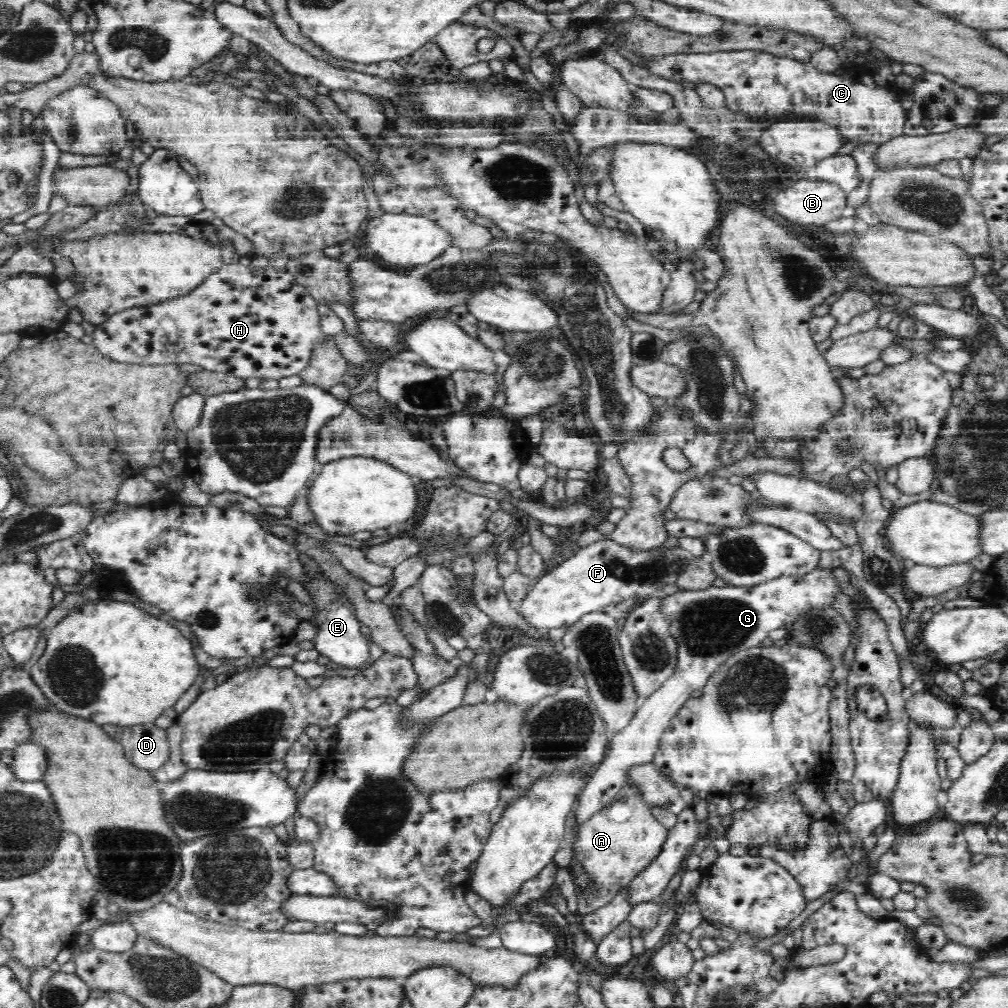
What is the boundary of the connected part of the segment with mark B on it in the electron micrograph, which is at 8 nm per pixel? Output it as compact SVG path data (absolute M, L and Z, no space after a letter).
M811 175L808 178L810 180L800 180L792 188L778 193L774 199L776 213L799 224L824 224L847 215L847 192L840 185L814 179Z

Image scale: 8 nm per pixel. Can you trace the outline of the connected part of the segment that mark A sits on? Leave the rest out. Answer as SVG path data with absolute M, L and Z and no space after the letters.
M624 789L625 792L616 797L606 808L597 812L582 826L578 826L578 836L575 842L577 856L581 863L591 874L595 884L601 888L597 897L584 897L584 893L576 890L578 908L577 915L583 916L606 906L620 886L628 884L637 874L646 868L649 862L656 858L660 852L668 827L664 826L650 813L648 805L638 800L633 790Z

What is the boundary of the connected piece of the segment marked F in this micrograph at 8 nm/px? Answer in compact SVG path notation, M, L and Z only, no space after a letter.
M608 537L577 549L570 558L542 574L519 603L518 611L536 630L547 631L572 625L585 614L602 611L610 604L626 600L641 602L662 594L664 588L680 581L681 574L688 570L693 558L679 542L676 546L666 546L662 542L650 550L642 550L624 546Z

